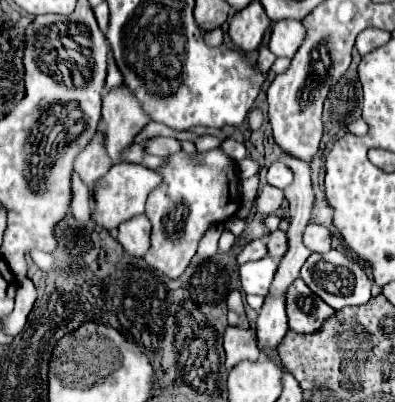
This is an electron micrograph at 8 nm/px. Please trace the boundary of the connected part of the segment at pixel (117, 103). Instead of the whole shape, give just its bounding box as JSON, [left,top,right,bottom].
[98,86,146,164]

